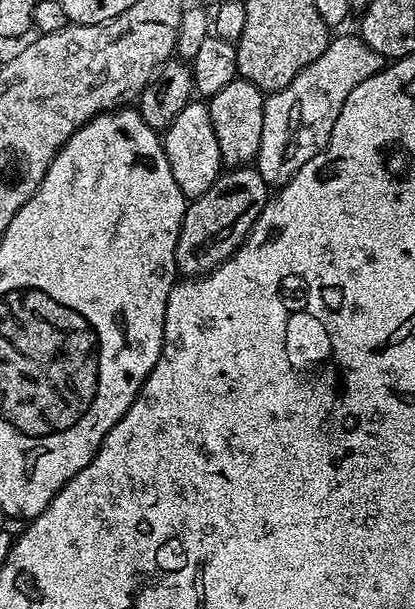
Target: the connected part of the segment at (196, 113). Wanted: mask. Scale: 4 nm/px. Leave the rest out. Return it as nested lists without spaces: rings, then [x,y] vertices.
[[[192,101],[177,113],[173,125],[162,132],[163,151],[169,161],[169,169],[173,169],[173,181],[181,189],[181,193],[189,201],[203,195],[213,181],[224,170],[225,164],[221,157],[221,149],[217,149],[217,133],[213,133],[213,121],[209,117],[207,103]]]

